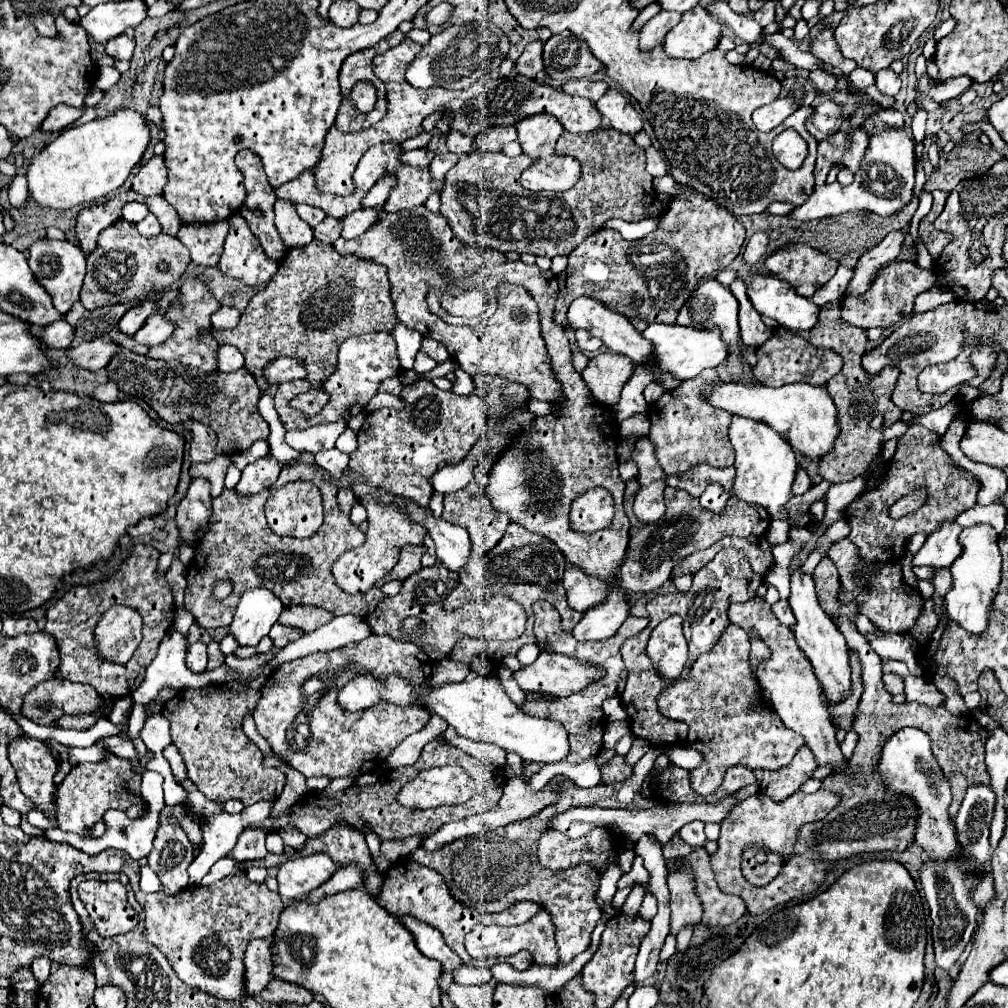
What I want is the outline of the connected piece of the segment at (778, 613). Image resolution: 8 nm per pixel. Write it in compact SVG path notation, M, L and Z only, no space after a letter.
M779 600L771 606L773 614L779 619L782 624L791 627L796 624L796 619L786 600Z

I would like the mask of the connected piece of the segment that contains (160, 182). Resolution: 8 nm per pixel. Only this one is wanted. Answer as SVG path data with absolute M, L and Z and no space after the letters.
M160 155L152 157L146 165L140 167L132 181L132 189L140 195L162 195L162 189L168 179L168 169Z

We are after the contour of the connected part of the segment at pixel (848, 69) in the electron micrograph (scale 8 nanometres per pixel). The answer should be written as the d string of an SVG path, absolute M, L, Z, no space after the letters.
M822 29L820 35L812 41L812 53L816 57L820 57L824 63L830 63L832 67L840 69L844 75L850 75L858 65L850 59L844 59L842 53L836 47L836 41L832 37L832 29Z

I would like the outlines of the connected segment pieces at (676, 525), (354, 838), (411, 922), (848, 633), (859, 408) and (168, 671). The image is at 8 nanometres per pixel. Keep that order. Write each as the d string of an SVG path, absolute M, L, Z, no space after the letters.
M630 479L626 483L626 495L624 495L624 507L626 515L630 517L630 545L628 545L628 557L620 569L620 581L622 589L630 597L630 603L634 603L636 595L642 595L646 591L656 591L660 589L672 573L672 567L682 561L684 557L692 555L694 551L706 549L712 543L736 535L736 537L750 537L750 535L764 535L770 517L766 509L760 509L758 505L746 503L746 501L736 501L736 497L730 497L726 503L726 511L722 515L714 515L712 511L700 507L698 499L692 497L690 493L674 487L666 487L664 499L666 499L666 515L658 523L642 523L636 519L632 511L632 501L634 493L638 489L636 479Z
M342 821L342 823L332 825L332 829L324 831L320 837L308 839L308 841L306 841L306 845L304 845L304 849L300 849L300 851L296 851L296 849L292 849L292 847L286 847L286 853L282 853L282 855L272 855L272 853L268 853L268 855L266 855L266 859L262 859L262 861L254 861L254 863L262 863L262 867L270 869L270 867L282 865L282 863L284 863L286 859L290 859L290 857L298 857L298 855L312 855L312 853L316 853L316 851L324 851L324 853L328 853L328 855L330 855L330 857L332 857L340 867L344 867L344 865L348 865L348 863L358 863L358 865L366 871L366 887L368 887L370 895L376 899L376 893L380 891L380 885L382 885L382 877L380 877L380 873L376 873L376 871L374 871L374 867L372 867L370 851L368 851L368 847L366 847L364 833L362 833L360 829L356 829L354 825L344 825L344 821Z
M404 917L400 921L414 935L416 947L420 949L420 953L426 955L426 957L430 957L430 959L440 961L444 973L450 975L454 969L462 967L462 959L456 953L452 953L448 949L448 945L444 945L444 937L442 937L442 933L438 929L432 929L430 925L420 923L420 921L412 919L412 917Z
M822 559L818 563L818 567L814 571L814 583L816 583L816 593L818 593L822 609L836 621L838 629L842 631L842 635L848 641L848 647L860 659L864 693L862 693L856 721L854 721L854 731L858 733L860 739L858 739L852 759L848 761L848 769L856 775L856 779L850 779L842 773L822 779L822 789L840 793L840 803L818 825L810 823L810 825L804 825L802 829L799 829L793 853L800 855L800 853L808 851L810 847L816 847L820 851L822 861L834 861L834 859L850 857L854 853L864 853L864 851L892 851L892 849L904 851L914 841L918 813L916 813L912 799L894 797L884 791L884 785L880 785L882 781L874 771L874 763L876 763L876 757L880 755L882 741L886 741L886 737L890 733L894 733L902 727L934 729L934 755L952 785L950 815L954 817L962 803L964 789L970 783L986 783L988 781L988 771L984 765L984 741L988 737L988 731L982 729L972 715L956 717L956 715L948 713L946 709L930 709L920 703L906 703L906 705L892 703L892 695L884 689L884 683L882 683L880 657L874 653L872 645L866 641L866 637L858 631L858 627L854 623L854 619L858 617L856 605L840 603L840 575L838 575L836 565L830 559Z
M832 301L832 303L826 303L824 307L820 307L818 325L808 333L808 341L812 345L816 345L818 349L832 349L834 353L838 353L842 357L840 373L836 373L826 383L826 389L838 407L838 419L840 419L842 433L836 439L834 449L826 457L820 459L820 475L822 475L822 479L828 479L832 483L850 481L858 475L864 475L870 459L876 455L876 451L880 451L882 433L872 431L868 427L868 421L872 419L872 415L882 413L884 425L892 425L902 417L902 411L890 399L899 371L896 367L886 367L874 377L866 372L866 369L862 367L862 355L866 353L866 343L868 343L866 329L856 329L840 317L840 301Z
M170 629L170 631L166 633L164 641L160 643L160 649L158 649L156 659L152 661L152 665L148 665L144 681L140 683L140 687L138 687L136 691L132 691L134 701L136 701L138 705L148 705L148 703L152 703L152 701L158 697L158 693L160 693L164 687L172 687L172 689L204 688L208 687L208 685L212 685L212 683L220 683L220 685L222 685L222 683L226 683L228 679L236 679L236 677L238 677L238 673L236 673L234 669L230 669L228 665L222 665L222 667L218 667L213 671L205 671L200 674L192 673L192 671L186 667L184 657L186 657L186 641L184 641L184 637L182 637L180 633L176 633L176 631Z

